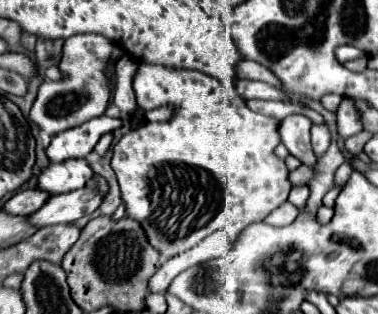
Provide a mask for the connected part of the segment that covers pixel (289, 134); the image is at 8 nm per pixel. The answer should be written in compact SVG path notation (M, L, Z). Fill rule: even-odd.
M305 115L285 117L279 125L281 143L289 149L291 155L301 159L305 165L315 165L317 157L311 149L311 119Z

